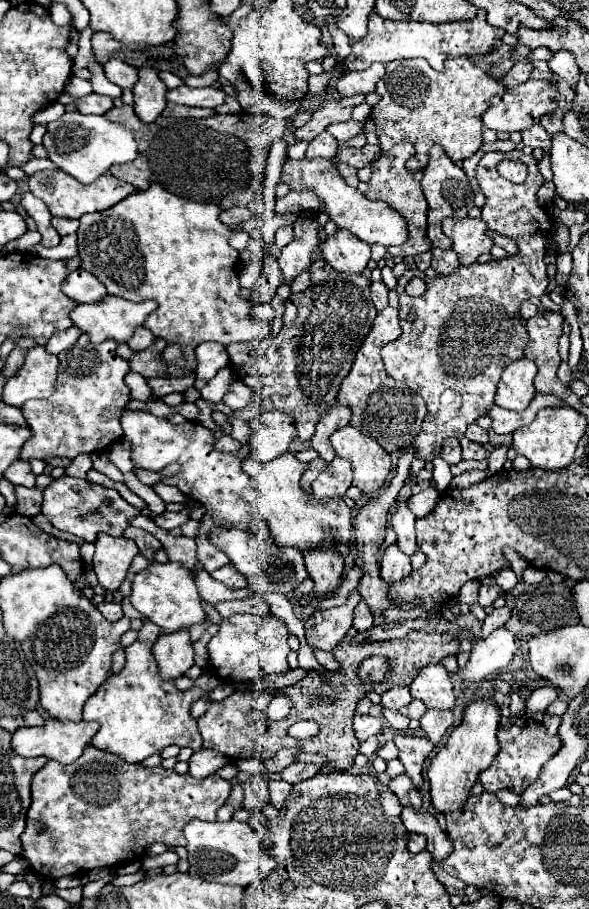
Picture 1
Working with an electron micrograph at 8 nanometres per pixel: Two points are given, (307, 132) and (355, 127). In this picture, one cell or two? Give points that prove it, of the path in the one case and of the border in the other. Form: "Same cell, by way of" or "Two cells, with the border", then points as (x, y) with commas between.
Two cells, with the border (327, 131), (327, 127), (329, 125), (338, 122), (347, 122), (351, 119)

